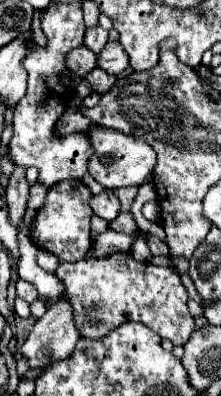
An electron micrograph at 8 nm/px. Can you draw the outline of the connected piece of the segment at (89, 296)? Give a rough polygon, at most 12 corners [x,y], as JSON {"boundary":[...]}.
{"boundary":[[19,230],[19,278],[73,300],[85,338],[141,322],[183,346],[195,328],[173,266],[117,252],[37,266]]}

